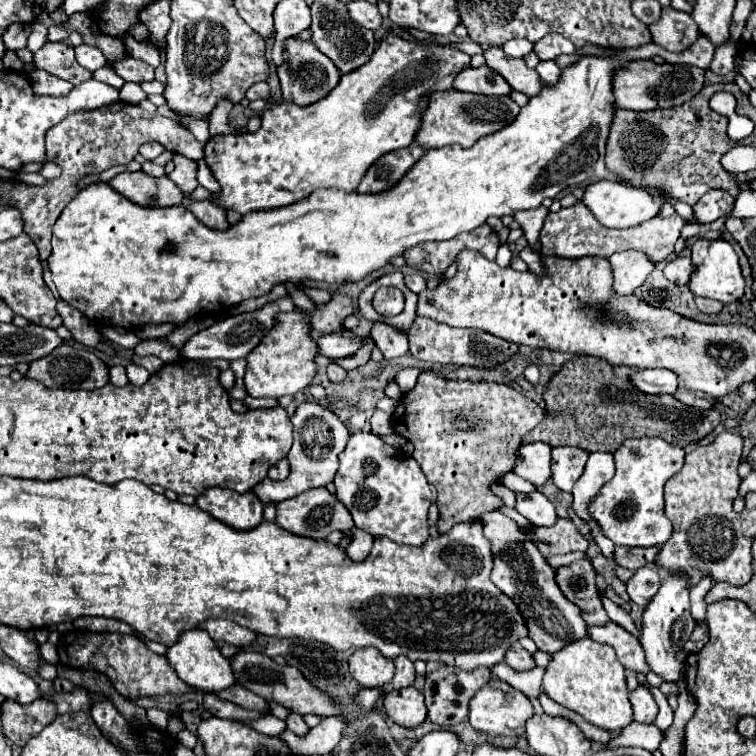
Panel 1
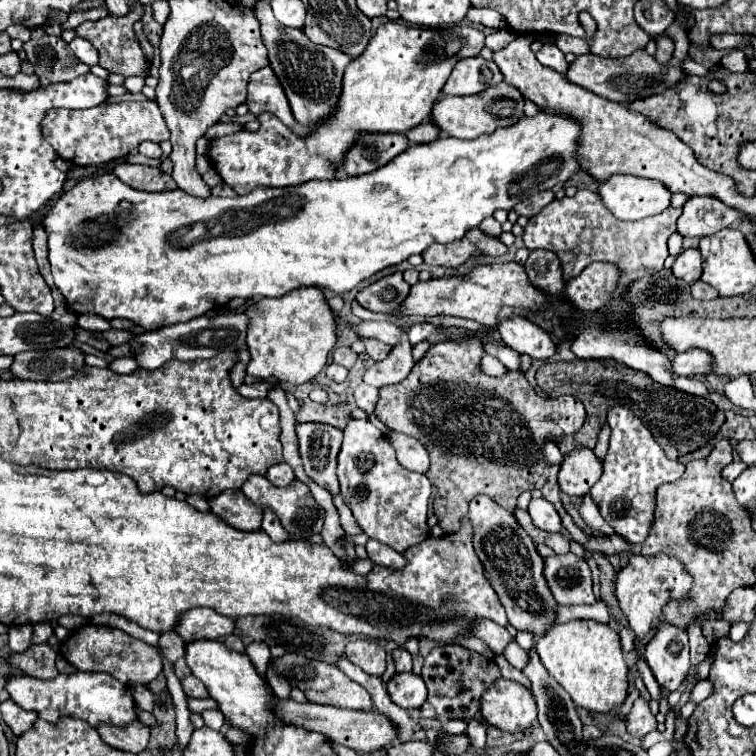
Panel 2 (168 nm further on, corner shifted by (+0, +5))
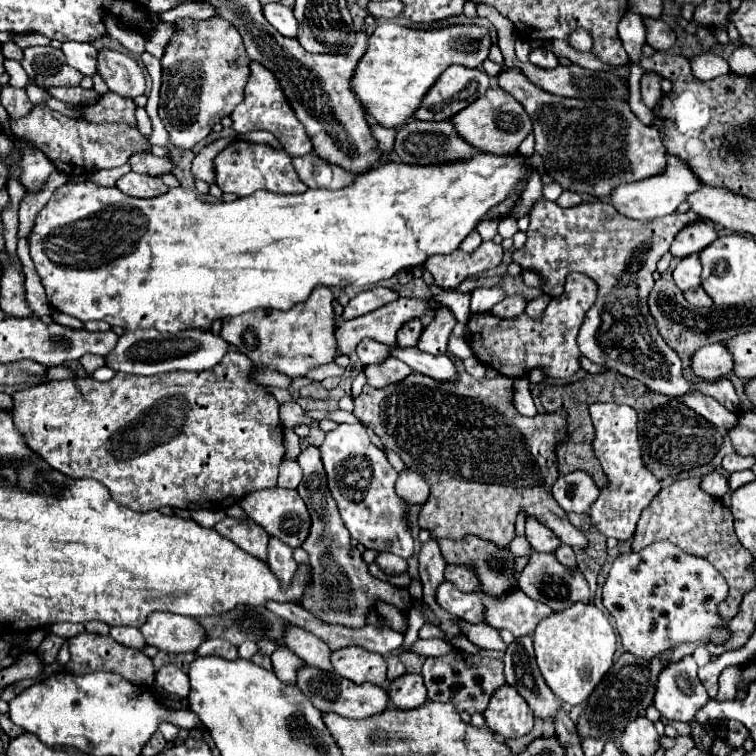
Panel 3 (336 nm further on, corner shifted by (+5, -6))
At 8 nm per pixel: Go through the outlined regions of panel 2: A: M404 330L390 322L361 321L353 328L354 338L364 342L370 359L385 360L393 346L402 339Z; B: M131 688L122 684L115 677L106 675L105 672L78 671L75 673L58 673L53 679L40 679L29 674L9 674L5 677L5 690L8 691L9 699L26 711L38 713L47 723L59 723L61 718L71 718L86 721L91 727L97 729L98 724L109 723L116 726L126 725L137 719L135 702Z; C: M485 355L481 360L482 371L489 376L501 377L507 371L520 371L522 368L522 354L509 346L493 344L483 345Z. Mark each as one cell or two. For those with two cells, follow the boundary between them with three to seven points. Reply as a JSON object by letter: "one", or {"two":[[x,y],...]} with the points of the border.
{"A":{"two":[[362,340],[372,338],[389,343],[392,346]]},"B":"one","C":{"two":[[485,353],[493,355],[507,370]]}}

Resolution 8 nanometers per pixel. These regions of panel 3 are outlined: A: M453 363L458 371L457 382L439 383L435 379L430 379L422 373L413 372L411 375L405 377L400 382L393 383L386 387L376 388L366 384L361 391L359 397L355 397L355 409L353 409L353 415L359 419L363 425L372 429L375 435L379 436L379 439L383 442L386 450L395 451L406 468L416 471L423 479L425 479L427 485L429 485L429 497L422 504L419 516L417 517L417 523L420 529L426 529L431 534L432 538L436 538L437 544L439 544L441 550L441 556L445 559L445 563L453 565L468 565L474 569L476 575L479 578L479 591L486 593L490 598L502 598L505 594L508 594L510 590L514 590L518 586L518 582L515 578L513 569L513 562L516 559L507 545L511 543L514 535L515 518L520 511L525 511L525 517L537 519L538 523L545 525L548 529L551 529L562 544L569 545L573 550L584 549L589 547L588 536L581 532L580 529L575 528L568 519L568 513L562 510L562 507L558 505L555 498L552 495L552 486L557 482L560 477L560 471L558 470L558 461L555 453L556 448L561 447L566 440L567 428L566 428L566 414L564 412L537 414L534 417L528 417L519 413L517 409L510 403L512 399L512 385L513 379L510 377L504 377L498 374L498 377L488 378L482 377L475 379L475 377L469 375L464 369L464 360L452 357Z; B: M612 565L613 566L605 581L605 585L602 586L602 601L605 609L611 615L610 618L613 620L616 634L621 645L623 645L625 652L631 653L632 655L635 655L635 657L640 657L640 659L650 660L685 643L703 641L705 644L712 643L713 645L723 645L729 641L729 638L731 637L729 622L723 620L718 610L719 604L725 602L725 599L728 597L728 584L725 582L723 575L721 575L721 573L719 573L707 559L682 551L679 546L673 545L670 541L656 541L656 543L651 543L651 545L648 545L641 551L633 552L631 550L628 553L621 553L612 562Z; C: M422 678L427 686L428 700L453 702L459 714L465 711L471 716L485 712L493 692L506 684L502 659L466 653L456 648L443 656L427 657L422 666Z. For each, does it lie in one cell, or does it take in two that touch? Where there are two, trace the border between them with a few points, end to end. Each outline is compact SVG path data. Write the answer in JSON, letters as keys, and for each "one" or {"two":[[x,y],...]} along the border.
{"A":{"two":[[436,539],[459,539],[468,535],[474,535],[484,538],[496,546],[506,548]]},"B":"one","C":"one"}

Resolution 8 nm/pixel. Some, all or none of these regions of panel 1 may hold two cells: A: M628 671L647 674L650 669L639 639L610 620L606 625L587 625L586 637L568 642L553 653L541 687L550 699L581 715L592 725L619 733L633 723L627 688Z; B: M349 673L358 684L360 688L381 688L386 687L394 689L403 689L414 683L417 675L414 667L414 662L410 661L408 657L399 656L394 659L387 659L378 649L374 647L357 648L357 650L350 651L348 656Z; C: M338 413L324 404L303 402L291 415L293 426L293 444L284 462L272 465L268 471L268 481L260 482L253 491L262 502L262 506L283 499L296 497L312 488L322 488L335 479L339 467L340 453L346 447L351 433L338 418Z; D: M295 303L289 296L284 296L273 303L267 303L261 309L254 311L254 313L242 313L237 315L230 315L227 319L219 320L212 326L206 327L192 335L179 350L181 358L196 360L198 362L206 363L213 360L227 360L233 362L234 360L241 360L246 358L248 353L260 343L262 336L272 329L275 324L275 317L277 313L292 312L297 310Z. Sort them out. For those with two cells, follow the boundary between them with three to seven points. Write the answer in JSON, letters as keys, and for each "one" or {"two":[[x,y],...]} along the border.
{"A":{"two":[[586,636],[598,642],[607,643],[627,671]]},"B":{"two":[[393,659],[394,674],[390,679],[389,685]]},"C":{"two":[[286,460],[289,467],[287,477],[282,480],[268,481]]},"D":"one"}

